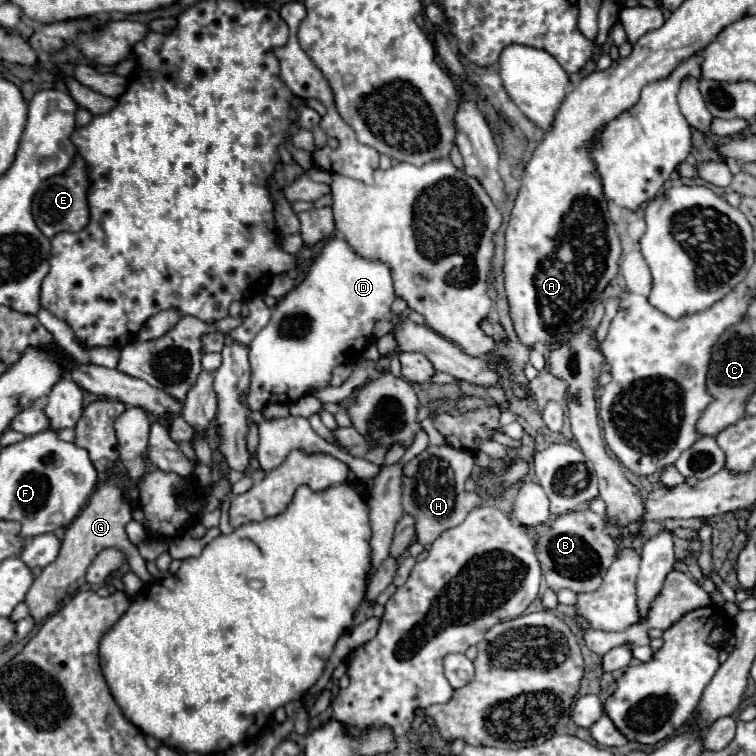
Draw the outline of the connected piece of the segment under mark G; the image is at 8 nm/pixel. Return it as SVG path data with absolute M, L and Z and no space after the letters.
M112 478L104 484L100 484L96 488L96 492L92 494L88 506L66 528L58 558L42 570L42 574L34 580L32 588L26 594L24 602L30 610L30 616L34 618L34 624L40 624L50 614L54 614L56 608L62 604L62 600L66 600L68 596L72 596L76 590L80 590L86 584L86 570L104 548L116 548L116 550L124 552L130 568L134 568L134 572L140 576L140 580L152 582L152 576L146 570L144 558L138 554L138 548L134 544L130 544L130 540L126 536L126 524L130 520L132 520L132 510L128 506L128 502L124 500L124 490L118 486L118 478Z

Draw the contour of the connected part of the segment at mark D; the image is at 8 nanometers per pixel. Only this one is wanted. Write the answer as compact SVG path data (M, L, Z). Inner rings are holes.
M340 238L330 240L328 246L324 246L322 254L308 268L302 282L298 282L298 286L276 304L270 322L256 334L250 344L252 382L248 407L252 411L258 411L272 402L290 404L302 398L304 394L328 388L334 368L340 364L348 364L350 360L356 360L362 354L362 350L372 338L374 324L390 314L392 302L394 288L388 266L356 256L356 252L350 250L350 246Z

